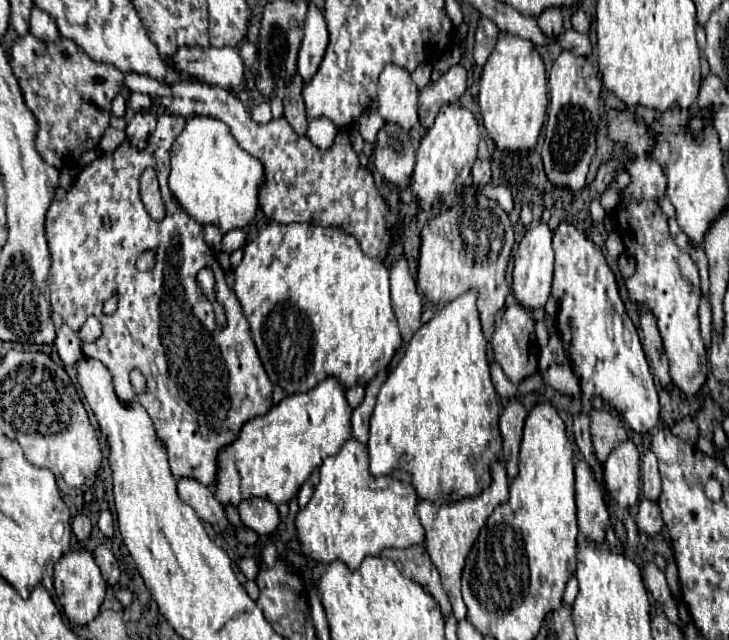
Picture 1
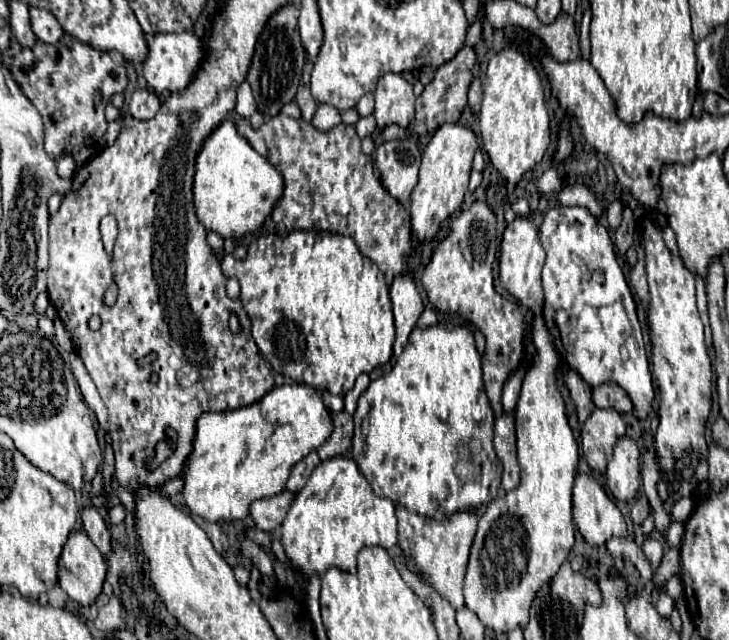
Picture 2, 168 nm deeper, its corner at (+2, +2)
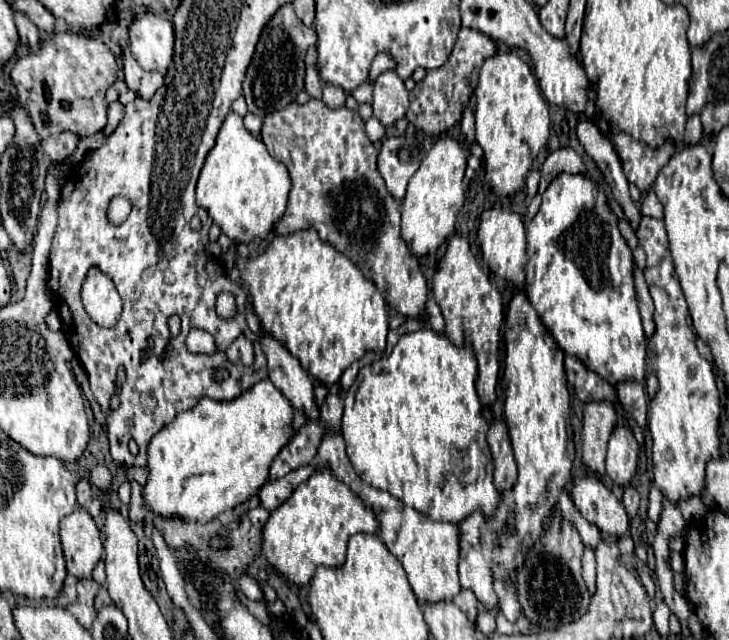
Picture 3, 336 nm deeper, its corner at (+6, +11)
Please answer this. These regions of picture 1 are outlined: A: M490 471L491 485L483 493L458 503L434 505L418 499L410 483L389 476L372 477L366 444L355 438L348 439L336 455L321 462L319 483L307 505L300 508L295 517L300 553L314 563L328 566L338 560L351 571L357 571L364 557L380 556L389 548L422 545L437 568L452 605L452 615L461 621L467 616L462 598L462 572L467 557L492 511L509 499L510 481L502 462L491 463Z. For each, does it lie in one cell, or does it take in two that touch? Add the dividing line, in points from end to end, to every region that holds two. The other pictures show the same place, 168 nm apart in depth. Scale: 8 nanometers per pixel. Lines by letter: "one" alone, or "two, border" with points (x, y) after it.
A: two, border (419, 499), (414, 513), (422, 526), (422, 544)

